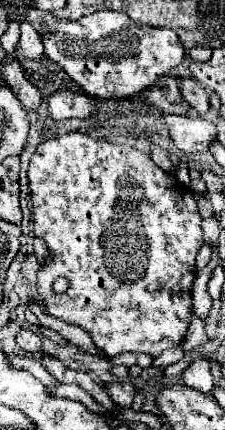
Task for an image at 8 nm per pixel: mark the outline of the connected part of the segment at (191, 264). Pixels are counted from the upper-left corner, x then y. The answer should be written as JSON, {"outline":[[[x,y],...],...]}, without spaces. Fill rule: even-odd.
{"outline":[[[79,131],[49,139],[37,147],[37,151],[29,163],[29,187],[31,187],[35,235],[47,241],[49,255],[51,255],[51,261],[45,267],[41,267],[37,273],[37,291],[39,291],[39,299],[45,303],[45,311],[67,323],[81,325],[91,335],[93,343],[109,357],[119,355],[123,351],[139,351],[139,353],[157,357],[157,355],[161,355],[161,351],[181,345],[181,341],[185,339],[185,333],[189,329],[189,323],[191,323],[191,285],[195,279],[195,257],[203,245],[201,217],[197,213],[197,201],[195,201],[193,193],[187,187],[183,187],[173,175],[159,169],[147,153],[141,153],[133,147],[111,145],[107,141],[95,141]],[[57,277],[69,279],[69,289],[63,295],[53,293],[53,281]]]}

